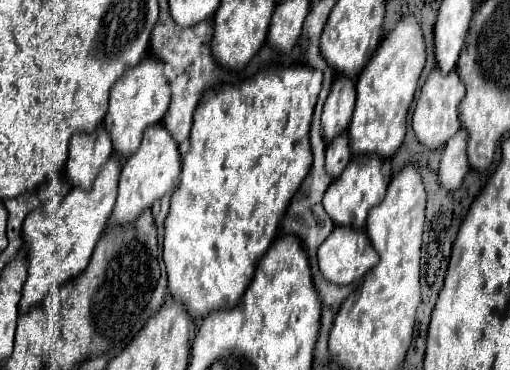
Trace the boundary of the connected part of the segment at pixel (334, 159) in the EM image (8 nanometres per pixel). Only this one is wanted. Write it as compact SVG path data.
M340 133L338 137L334 137L328 145L326 145L326 171L332 179L336 179L342 169L348 165L350 161L350 147L348 147L348 135Z

